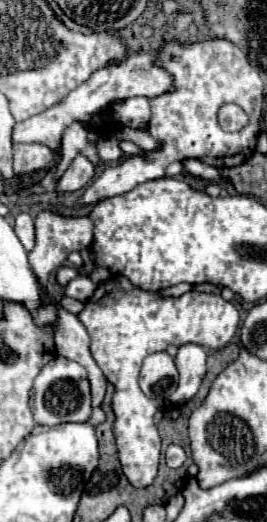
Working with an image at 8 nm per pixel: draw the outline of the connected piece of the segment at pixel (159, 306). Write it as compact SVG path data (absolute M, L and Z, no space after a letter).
M114 275L114 279L110 277L96 287L78 319L90 335L94 361L104 377L114 385L112 433L116 437L122 473L132 487L148 487L156 479L160 461L160 435L154 425L154 415L160 403L146 397L138 387L138 373L144 357L156 351L166 351L170 343L176 347L198 343L202 347L220 349L234 337L240 315L230 301L224 301L214 293L200 293L194 289L180 297L166 297L158 291L144 291L122 275Z

